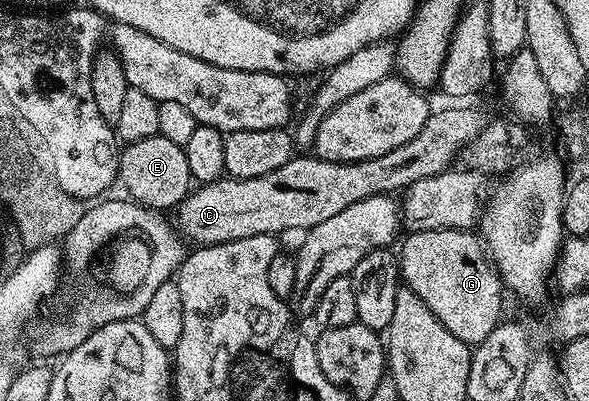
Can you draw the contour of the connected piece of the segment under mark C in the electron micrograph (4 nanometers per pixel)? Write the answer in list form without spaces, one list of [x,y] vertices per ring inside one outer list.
[[[442,109],[439,113],[437,110],[431,112],[422,130],[412,139],[408,139],[404,147],[396,147],[396,151],[388,151],[388,155],[376,159],[336,163],[325,161],[316,155],[295,155],[288,163],[284,163],[284,167],[276,167],[276,171],[268,171],[268,175],[260,175],[256,179],[240,179],[226,175],[220,181],[207,181],[199,184],[178,204],[177,232],[187,242],[194,241],[190,243],[201,247],[248,239],[252,235],[283,235],[282,233],[288,232],[289,229],[311,229],[316,227],[316,223],[324,223],[324,219],[332,219],[332,215],[346,210],[351,203],[360,203],[360,199],[397,194],[416,183],[416,179],[428,179],[451,168],[459,160],[462,146],[474,141],[476,135],[480,135],[480,131],[486,128],[487,124],[488,117],[478,109]]]

